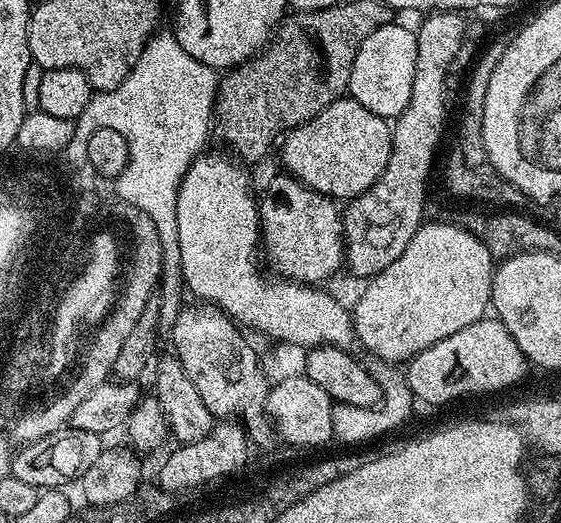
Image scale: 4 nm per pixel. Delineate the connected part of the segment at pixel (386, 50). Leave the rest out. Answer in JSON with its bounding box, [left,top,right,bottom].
[348,23,418,119]

